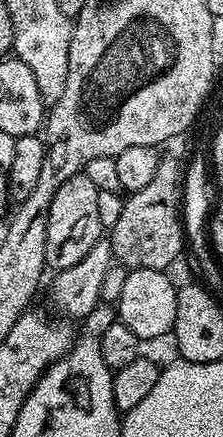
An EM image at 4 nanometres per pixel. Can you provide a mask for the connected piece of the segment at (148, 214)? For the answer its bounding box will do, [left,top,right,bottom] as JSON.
[110,155,185,272]

